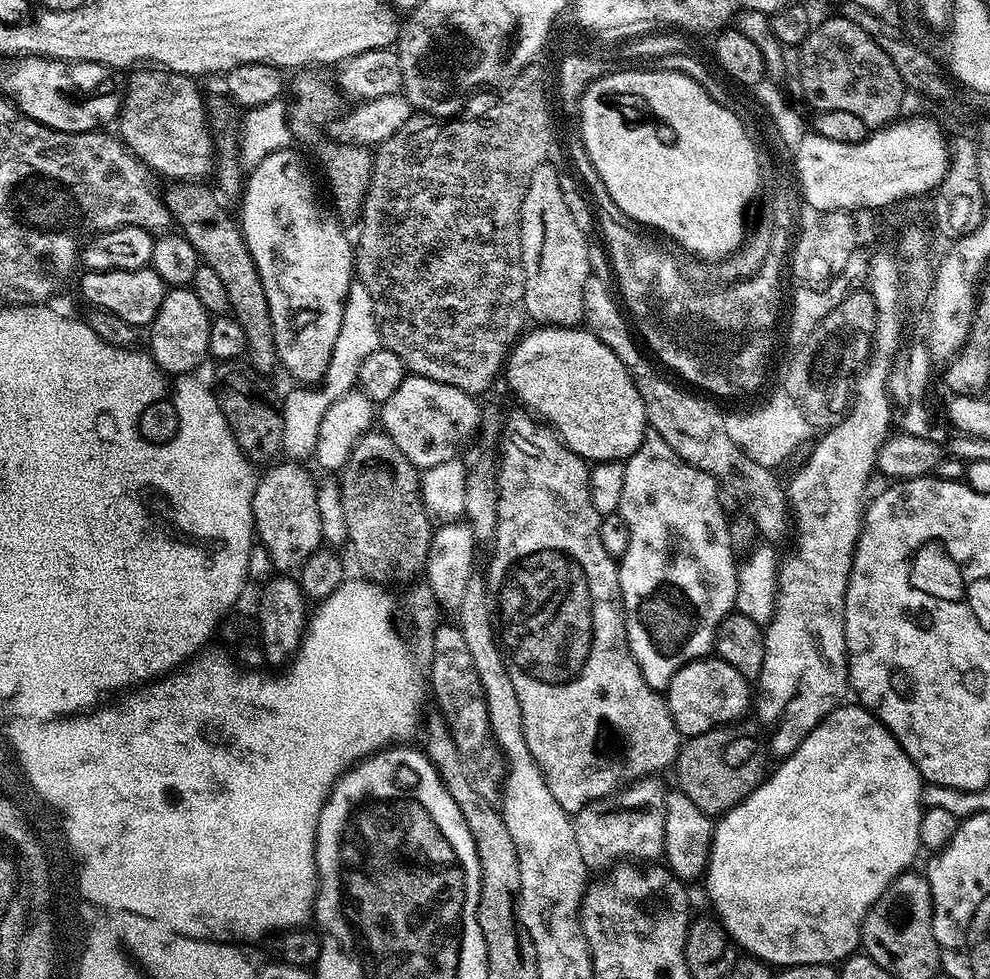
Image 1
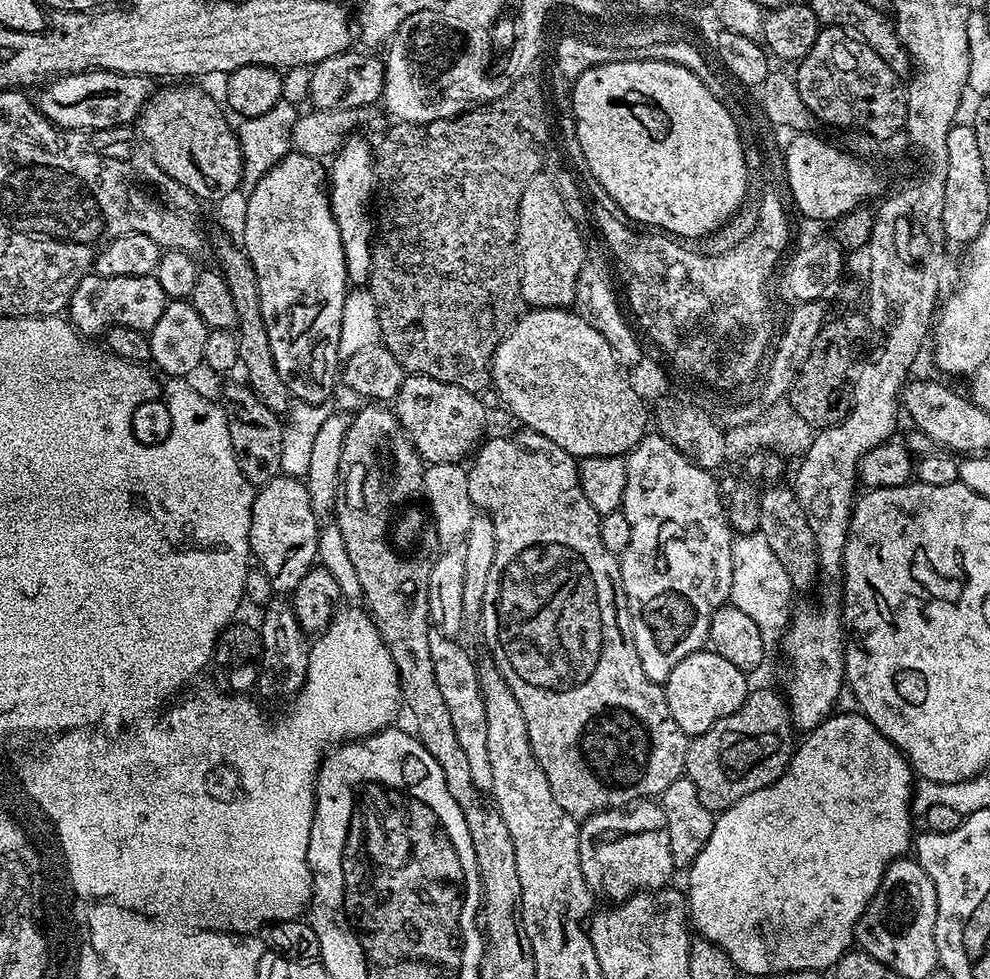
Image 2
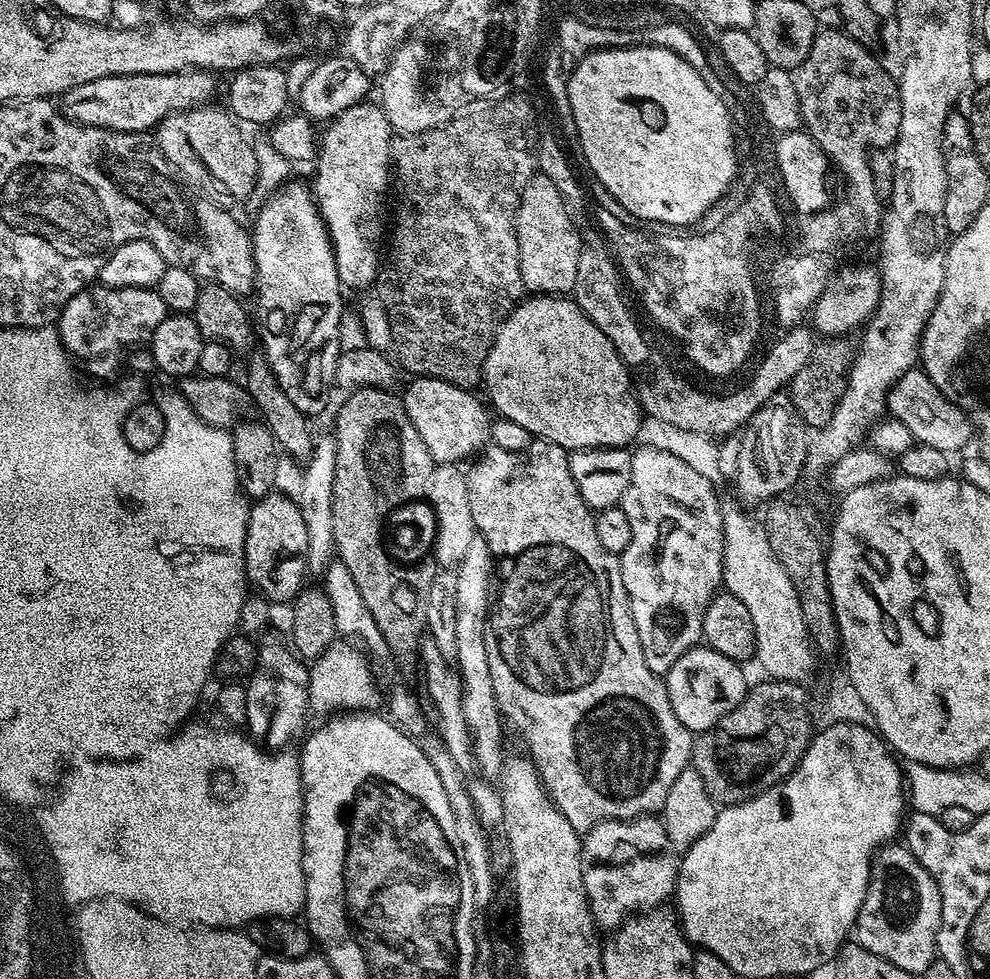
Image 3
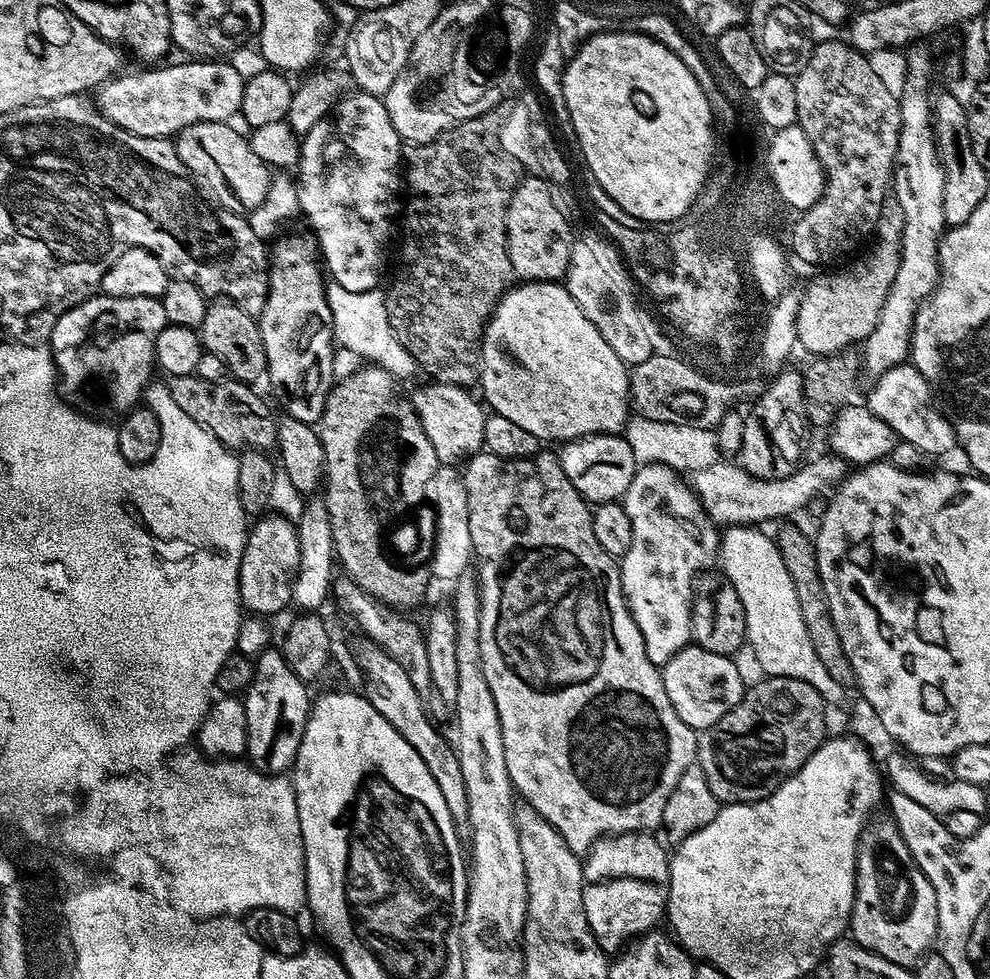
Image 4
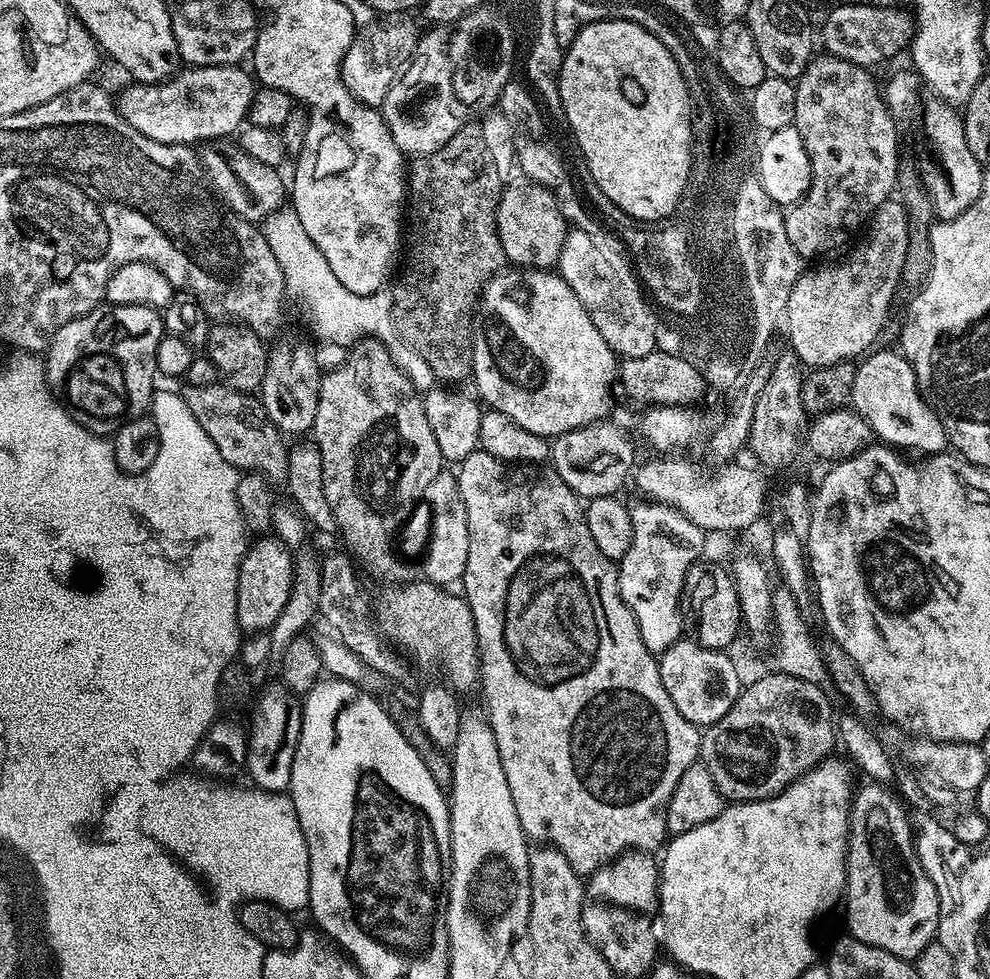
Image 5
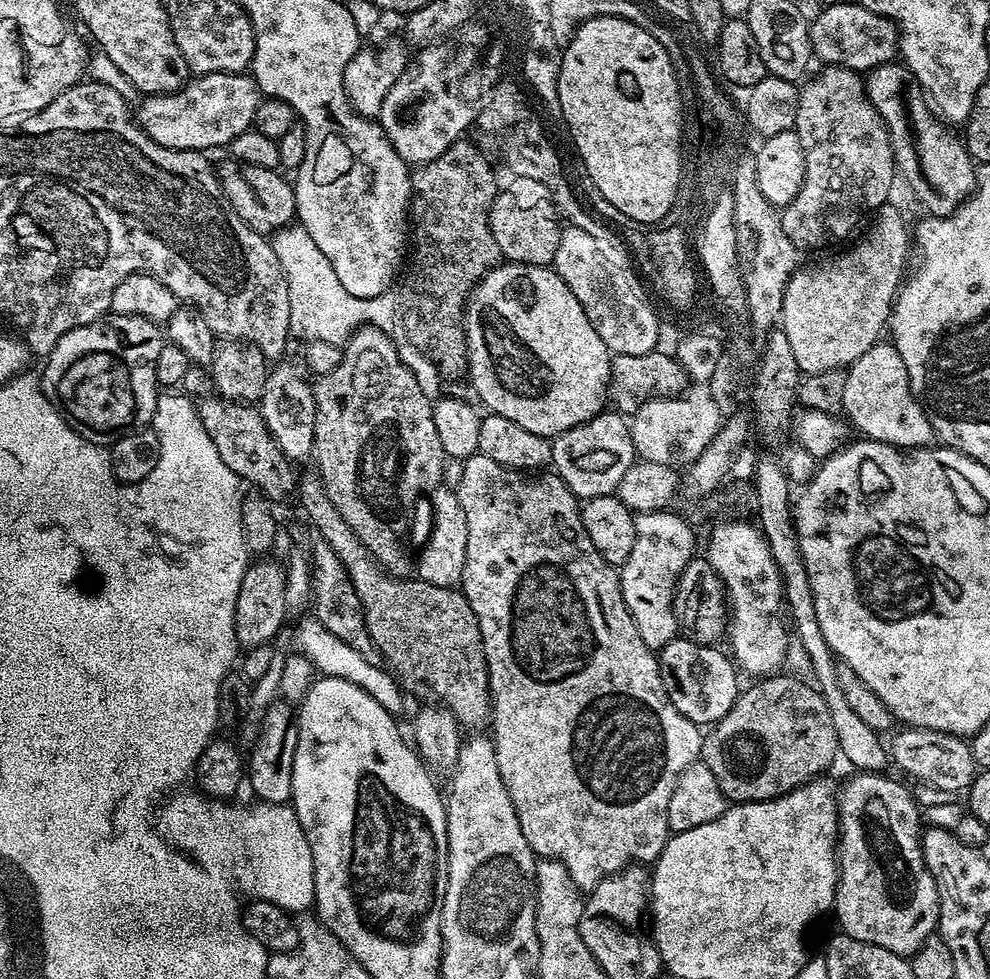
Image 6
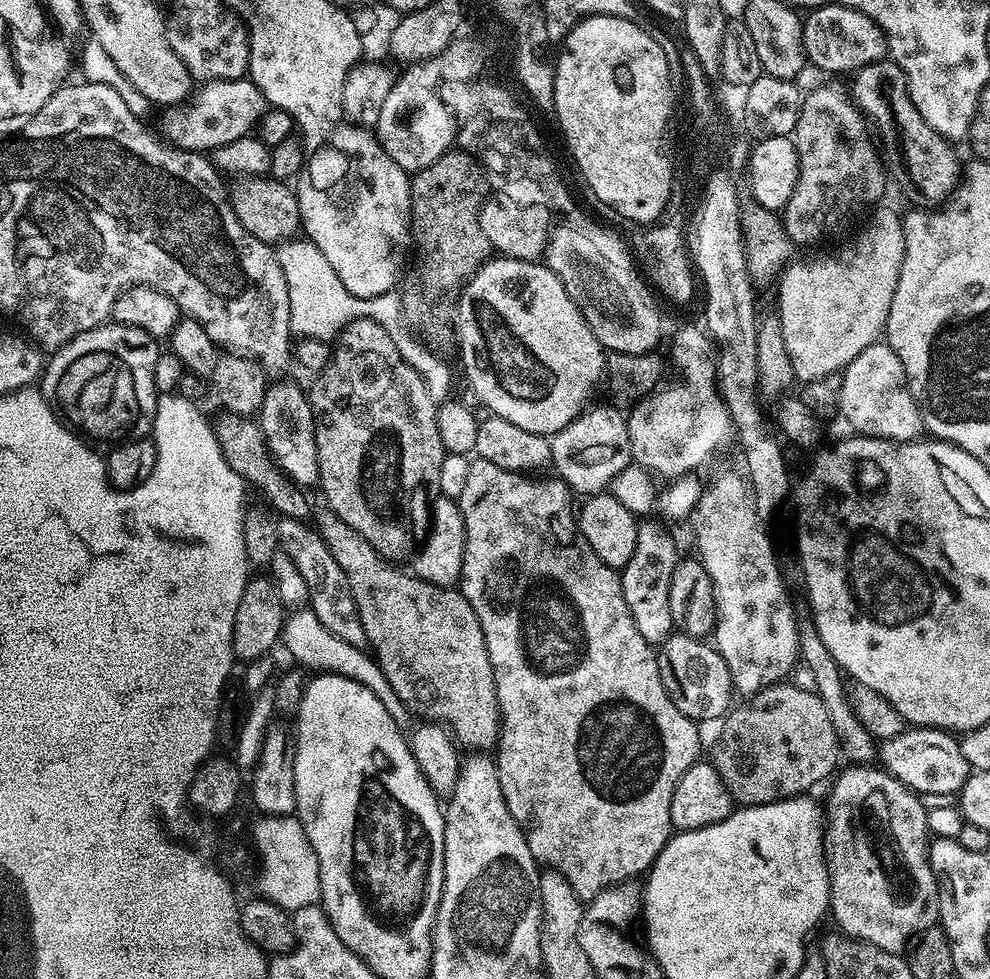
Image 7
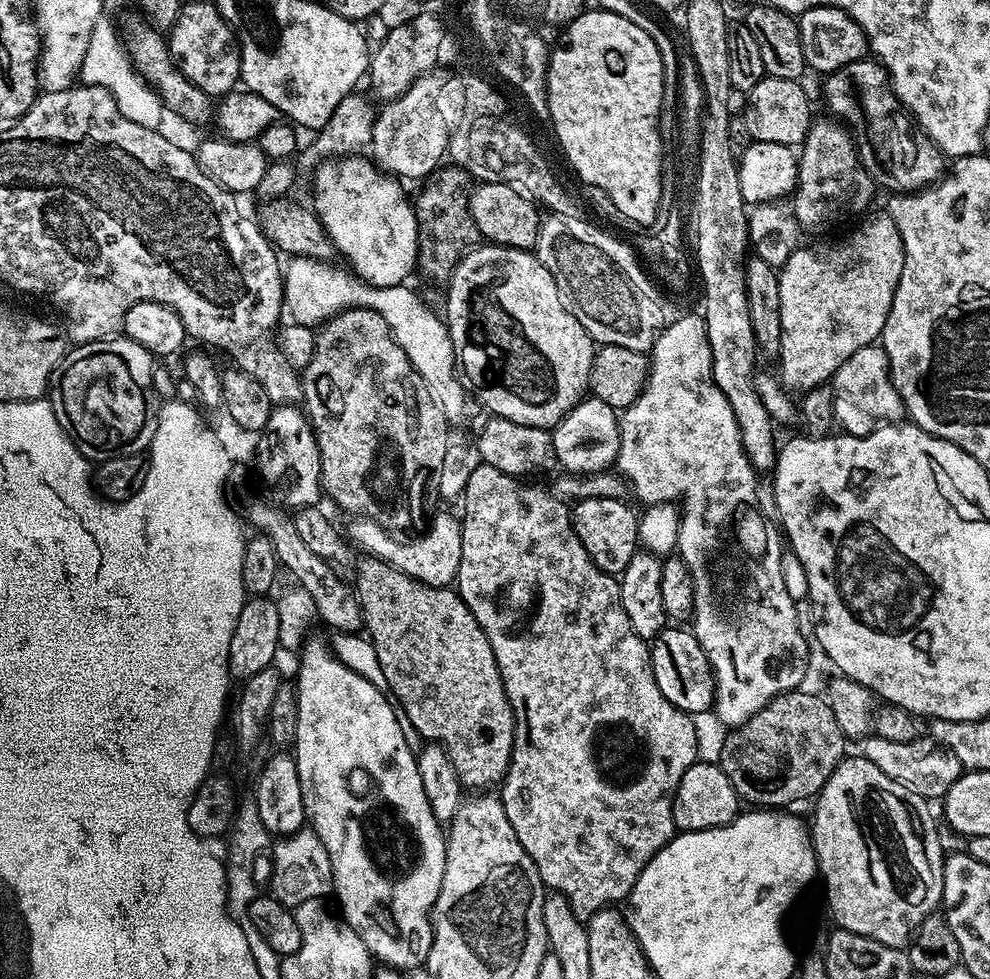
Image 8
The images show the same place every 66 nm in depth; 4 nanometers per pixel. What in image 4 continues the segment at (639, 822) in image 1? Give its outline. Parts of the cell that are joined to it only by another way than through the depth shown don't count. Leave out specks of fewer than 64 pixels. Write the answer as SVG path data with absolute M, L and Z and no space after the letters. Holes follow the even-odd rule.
M668 868L662 878L648 878L636 874L608 874L600 878L584 878L584 917L601 950L606 954L619 953L633 938L659 925L656 923L659 920L661 923L666 912L669 882Z

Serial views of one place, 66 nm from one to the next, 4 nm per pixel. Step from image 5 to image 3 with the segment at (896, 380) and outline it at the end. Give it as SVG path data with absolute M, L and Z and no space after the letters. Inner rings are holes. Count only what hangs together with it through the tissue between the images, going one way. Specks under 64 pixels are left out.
M923 369L908 371L888 392L887 411L912 432L915 441L938 452L958 452L973 441L974 429L956 404L946 399Z

